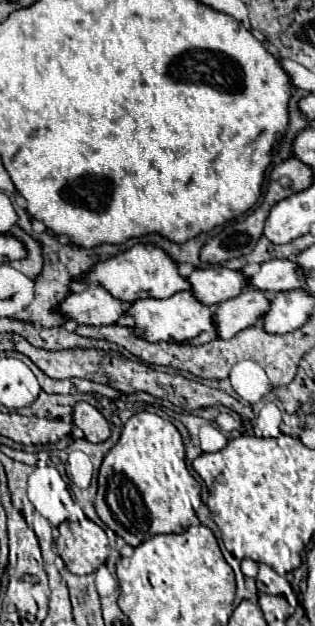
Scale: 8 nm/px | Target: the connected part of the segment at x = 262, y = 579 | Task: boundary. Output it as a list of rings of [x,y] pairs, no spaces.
[[[260,564],[260,572],[258,572],[258,576],[256,576],[256,586],[258,586],[260,592],[284,596],[294,608],[299,604],[297,595],[286,577],[278,576],[278,574],[274,572],[270,566],[266,566],[266,564]]]

